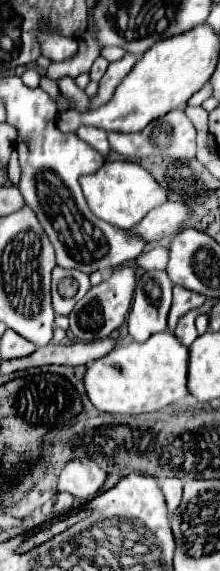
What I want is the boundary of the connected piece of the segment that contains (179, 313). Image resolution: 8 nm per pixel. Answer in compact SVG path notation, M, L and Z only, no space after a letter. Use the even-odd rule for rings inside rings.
M174 286L174 302L172 302L172 310L170 310L170 316L168 316L168 330L172 332L178 324L178 320L204 304L204 296L202 294L194 294L192 290L186 290L186 288L180 288L180 286Z

